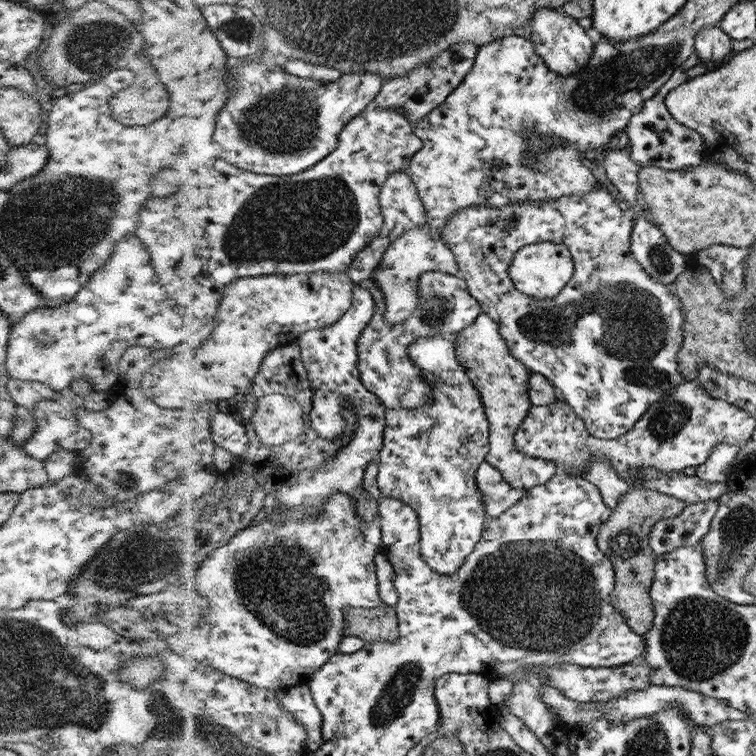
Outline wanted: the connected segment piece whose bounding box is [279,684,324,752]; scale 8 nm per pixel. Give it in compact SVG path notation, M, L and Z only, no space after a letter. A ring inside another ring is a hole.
M310 684L279 691L279 699L286 710L293 712L302 724L310 727L307 748L317 751L323 743L321 726L324 722L324 715L315 703Z

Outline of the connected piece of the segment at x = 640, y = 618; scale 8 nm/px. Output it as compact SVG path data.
M632 488L618 499L613 509L612 520L604 524L604 532L600 533L600 548L612 556L611 563L616 564L616 608L628 616L628 624L636 628L636 632L645 635L654 624L655 607L651 599L651 584L655 580L655 564L658 556L650 545L652 527L659 520L680 515L687 507L687 501L674 496L644 488Z

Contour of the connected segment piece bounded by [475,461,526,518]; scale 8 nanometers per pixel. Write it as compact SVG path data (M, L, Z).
M484 461L479 466L476 476L476 487L482 491L483 506L487 518L496 518L508 508L514 506L522 496L524 489L510 487L504 478L491 464Z

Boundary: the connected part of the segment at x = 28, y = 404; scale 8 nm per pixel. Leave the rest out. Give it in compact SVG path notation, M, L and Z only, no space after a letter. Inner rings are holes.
M11 377L7 383L7 391L17 406L21 406L31 413L39 400L55 398L58 395L56 391L46 384L37 381L22 381Z

